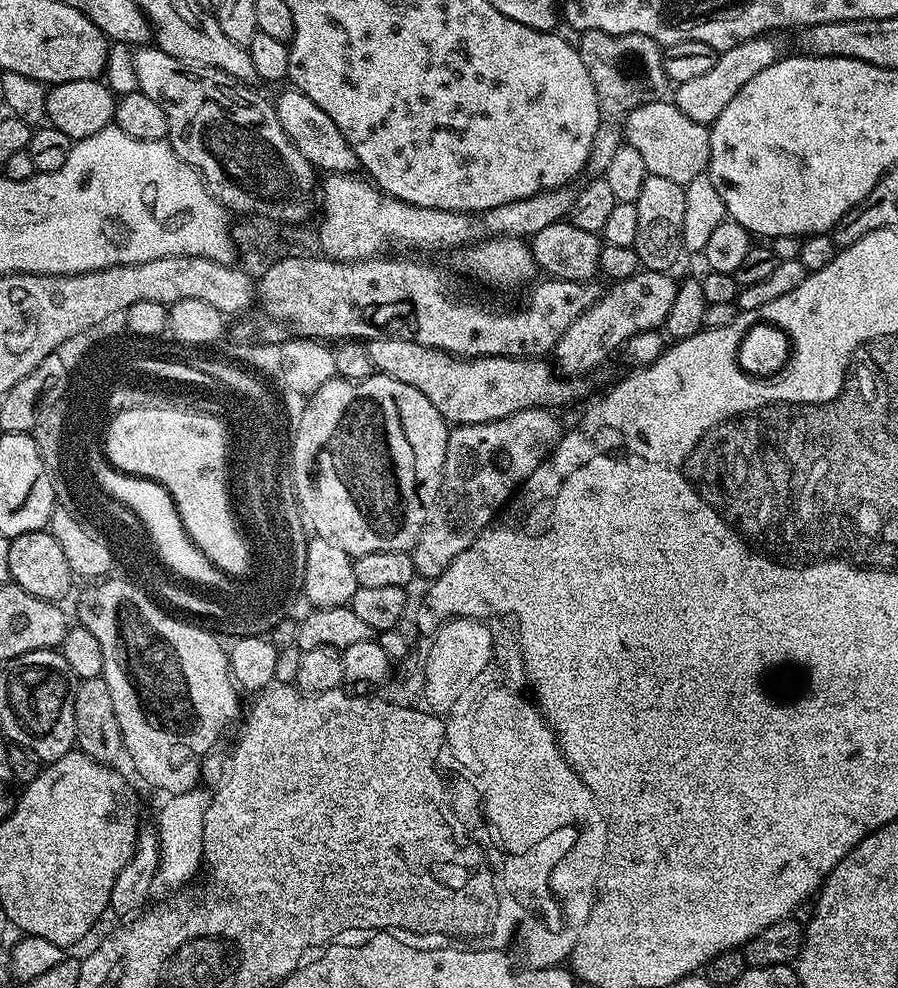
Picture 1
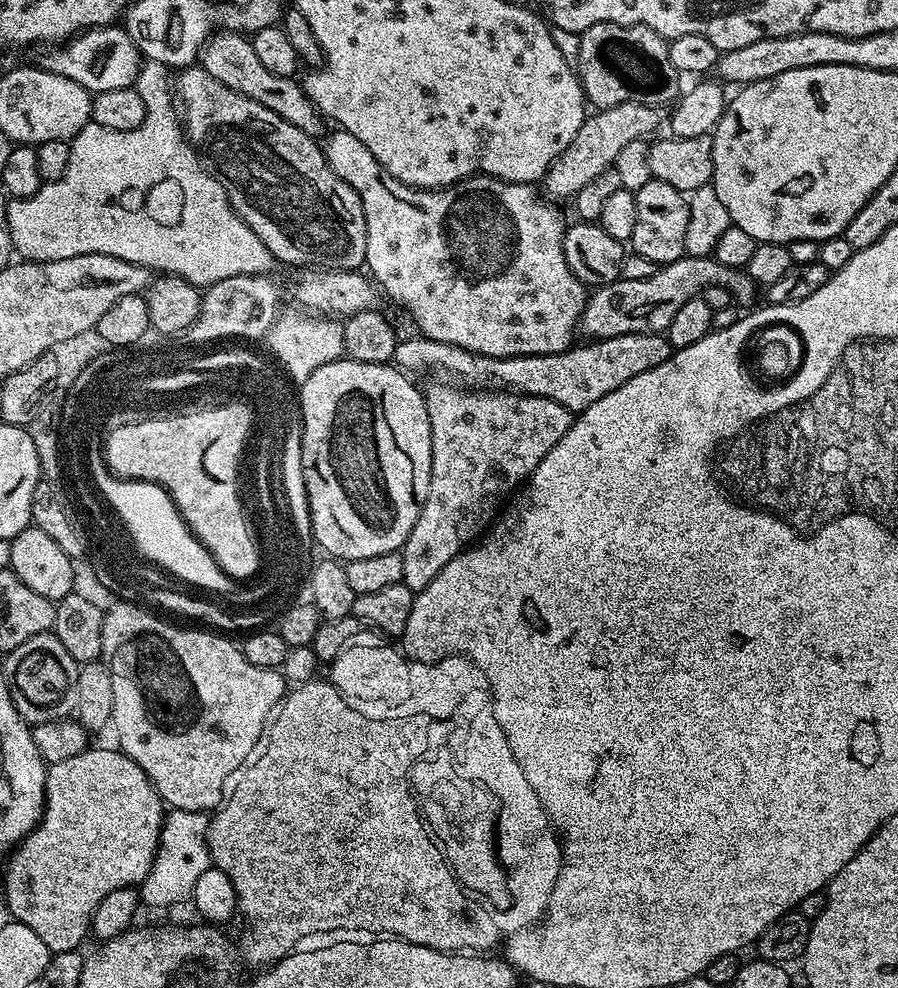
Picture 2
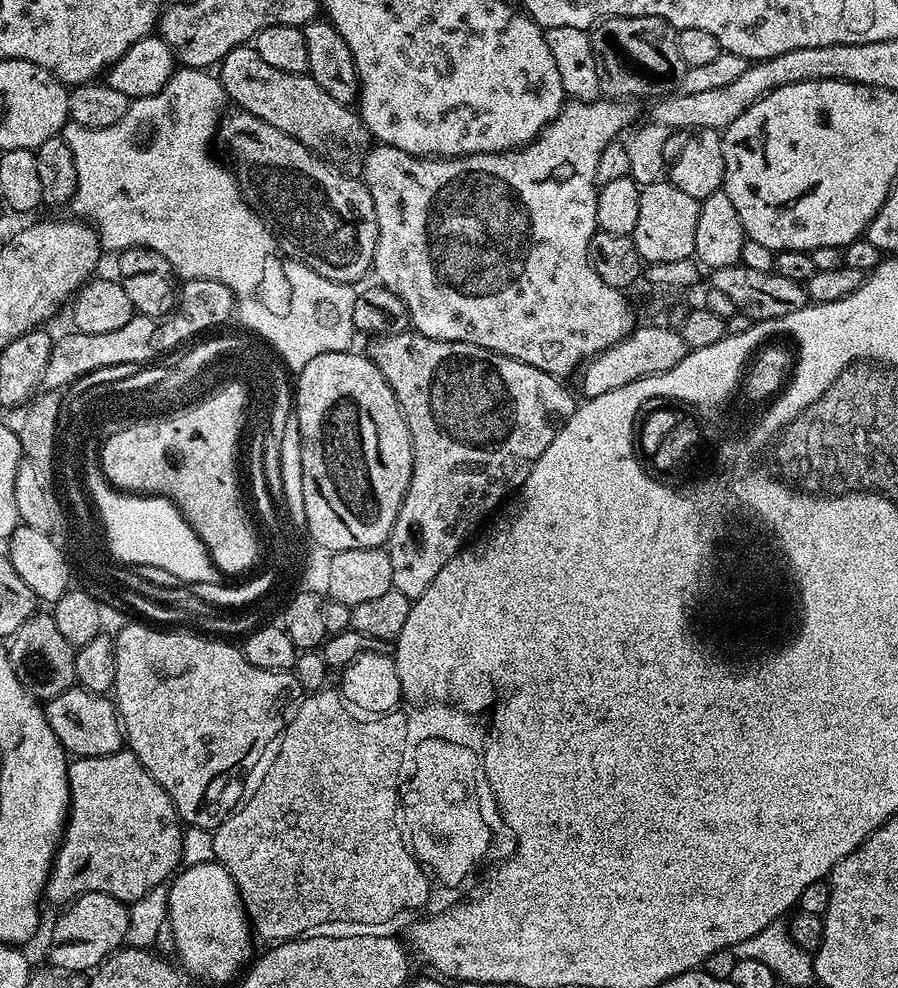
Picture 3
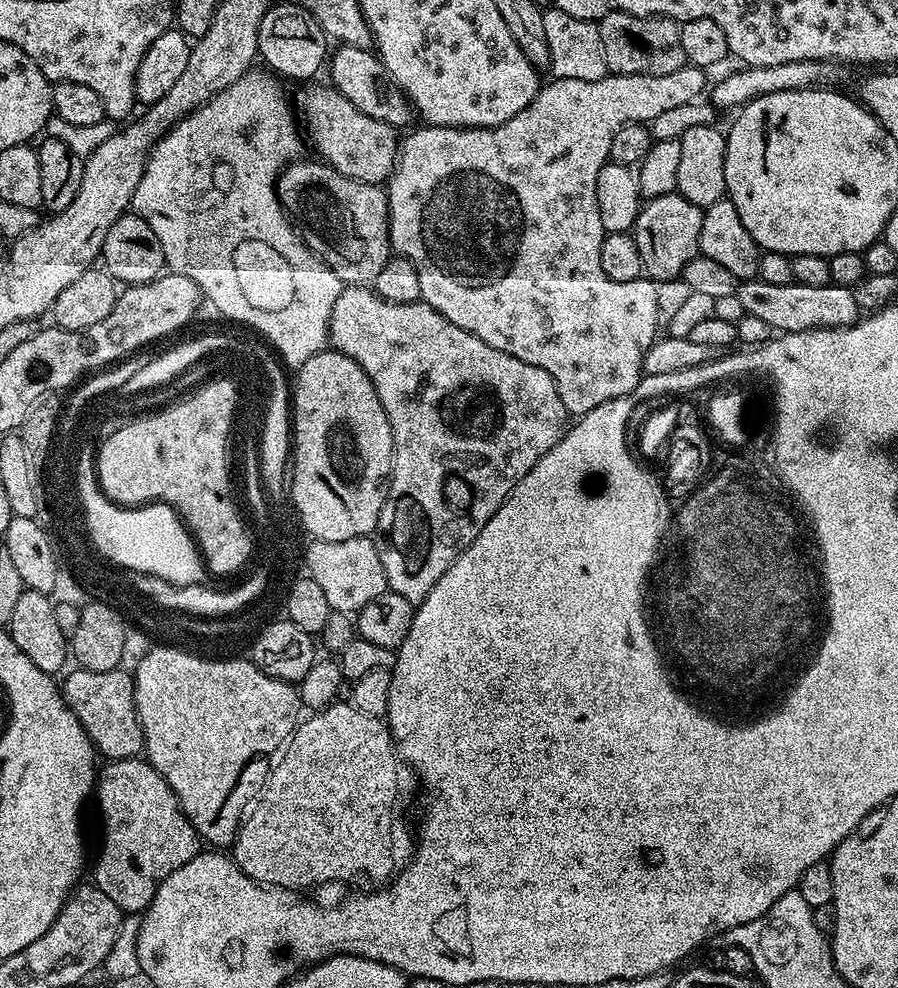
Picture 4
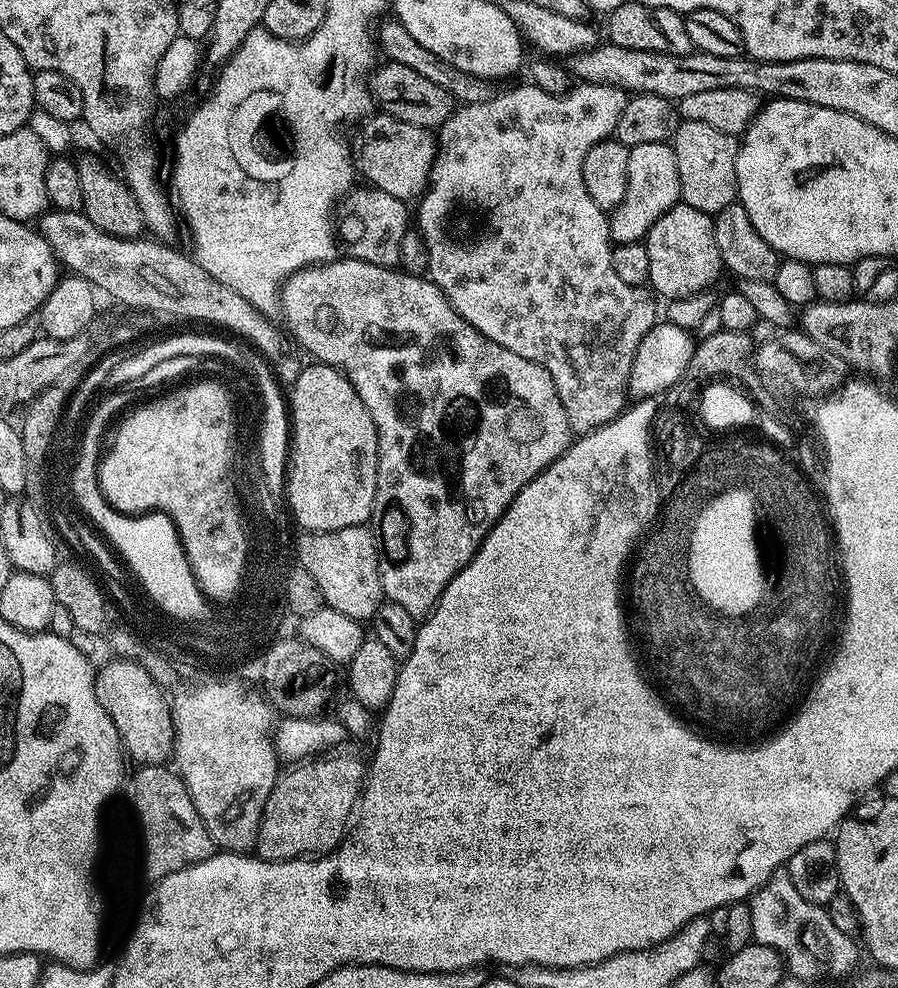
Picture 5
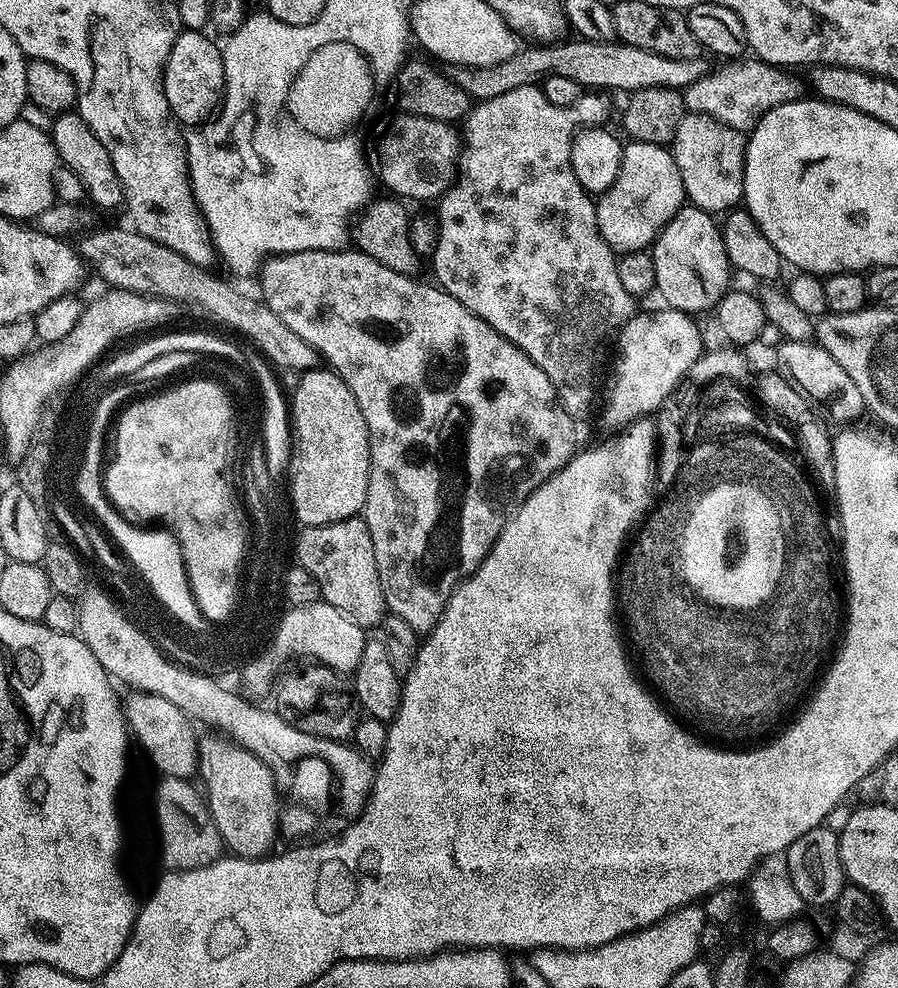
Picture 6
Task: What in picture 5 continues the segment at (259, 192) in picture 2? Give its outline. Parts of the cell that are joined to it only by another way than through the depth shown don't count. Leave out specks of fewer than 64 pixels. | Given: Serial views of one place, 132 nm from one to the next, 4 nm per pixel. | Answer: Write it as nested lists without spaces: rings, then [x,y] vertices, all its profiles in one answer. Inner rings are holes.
[[[371,186],[353,187],[337,203],[334,209],[334,232],[344,243],[349,257],[362,262],[370,262],[374,266],[396,268],[400,262],[402,238],[410,231],[410,208],[407,203],[394,194],[386,194]]]

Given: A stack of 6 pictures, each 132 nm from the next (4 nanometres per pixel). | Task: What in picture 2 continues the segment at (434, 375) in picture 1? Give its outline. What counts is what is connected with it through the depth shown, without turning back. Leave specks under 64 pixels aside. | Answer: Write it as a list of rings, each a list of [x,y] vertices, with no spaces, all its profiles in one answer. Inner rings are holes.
[[[658,332],[622,334],[584,343],[588,344],[577,343],[565,352],[545,356],[480,356],[453,344],[413,334],[409,340],[401,339],[397,343],[394,360],[408,374],[437,372],[440,375],[437,377],[447,378],[468,390],[491,386],[521,396],[550,398],[550,402],[558,402],[558,406],[566,406],[566,410],[579,414],[594,406],[598,398],[606,398],[606,394],[618,390],[618,386],[626,386],[630,378],[662,366],[674,351],[667,335]]]

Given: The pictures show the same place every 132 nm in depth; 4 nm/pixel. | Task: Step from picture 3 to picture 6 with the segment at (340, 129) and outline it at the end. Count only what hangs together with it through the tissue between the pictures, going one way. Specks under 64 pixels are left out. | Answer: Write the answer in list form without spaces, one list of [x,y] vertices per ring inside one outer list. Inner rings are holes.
[[[404,112],[399,114],[388,124],[384,137],[380,140],[380,172],[378,168],[378,180],[389,188],[391,195],[396,198],[409,196],[412,200],[432,200],[444,195],[452,187],[458,175],[458,161],[462,151],[462,136],[456,132],[451,123],[446,120],[434,118],[422,118],[418,114]]]

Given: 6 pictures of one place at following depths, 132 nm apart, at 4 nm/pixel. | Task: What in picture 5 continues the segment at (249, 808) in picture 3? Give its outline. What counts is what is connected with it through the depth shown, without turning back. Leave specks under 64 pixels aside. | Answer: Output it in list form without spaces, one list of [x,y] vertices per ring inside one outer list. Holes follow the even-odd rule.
[[[336,752],[333,756],[317,755],[292,766],[289,772],[281,771],[272,787],[270,798],[266,798],[260,829],[256,835],[255,855],[262,860],[299,860],[317,854],[334,852],[340,841],[345,839],[349,827],[348,815],[353,815],[362,789],[366,784],[366,764],[352,752]]]

